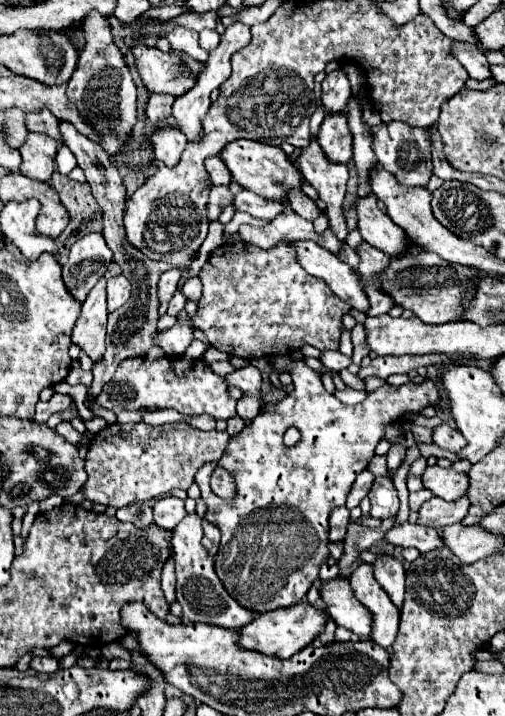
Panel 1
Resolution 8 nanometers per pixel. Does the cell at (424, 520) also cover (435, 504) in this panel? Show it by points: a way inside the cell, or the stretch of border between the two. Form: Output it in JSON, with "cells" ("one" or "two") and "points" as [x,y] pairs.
{"cells":"one","points":[[432,514]]}

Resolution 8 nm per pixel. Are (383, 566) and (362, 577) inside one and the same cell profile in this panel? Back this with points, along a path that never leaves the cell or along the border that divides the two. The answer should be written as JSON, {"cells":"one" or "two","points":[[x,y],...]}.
{"cells":"two","points":[[372,564],[375,580],[387,592],[393,604],[400,609]]}

